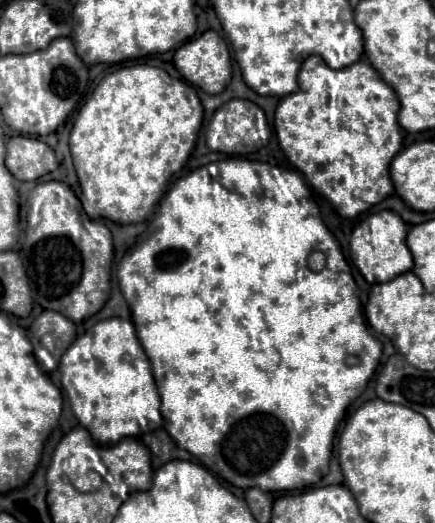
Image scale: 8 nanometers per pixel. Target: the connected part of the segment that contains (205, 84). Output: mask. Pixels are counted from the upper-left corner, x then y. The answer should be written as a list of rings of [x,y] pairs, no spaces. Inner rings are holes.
[[[213,29],[205,31],[201,37],[191,39],[187,43],[183,43],[173,57],[173,63],[177,67],[177,71],[195,87],[203,89],[205,93],[221,93],[227,83],[231,81],[231,55],[229,55],[229,47],[223,41],[223,37],[219,33],[215,33]]]

